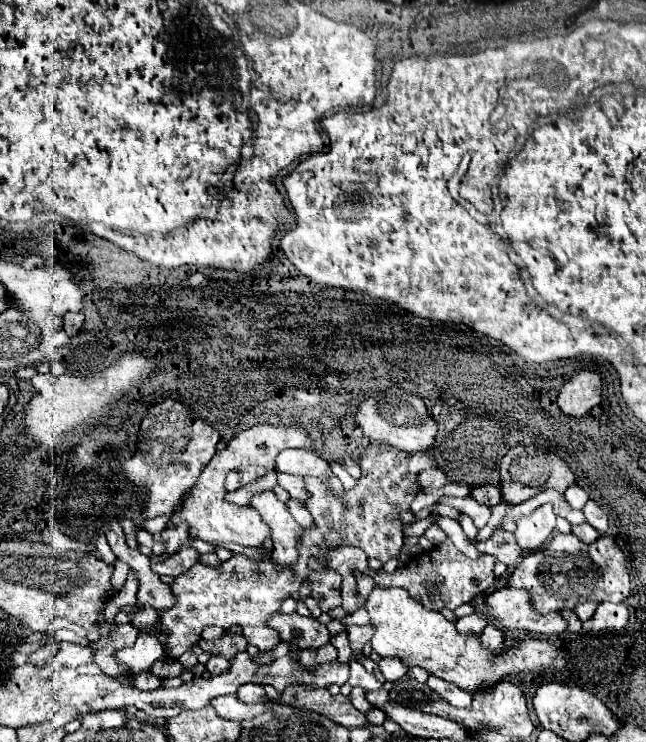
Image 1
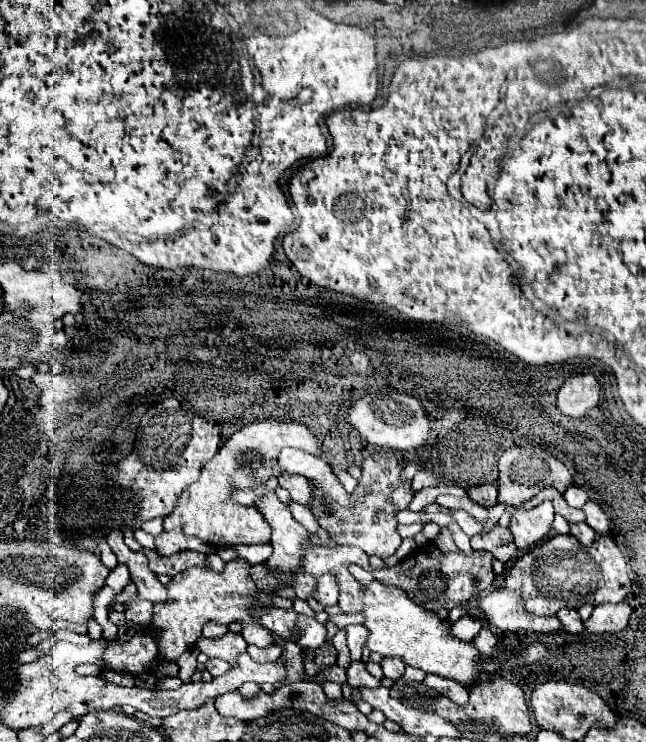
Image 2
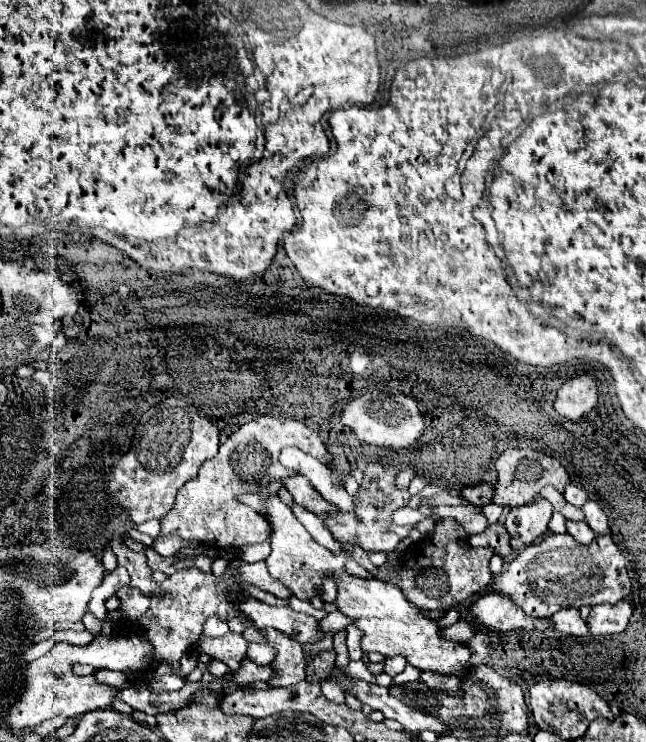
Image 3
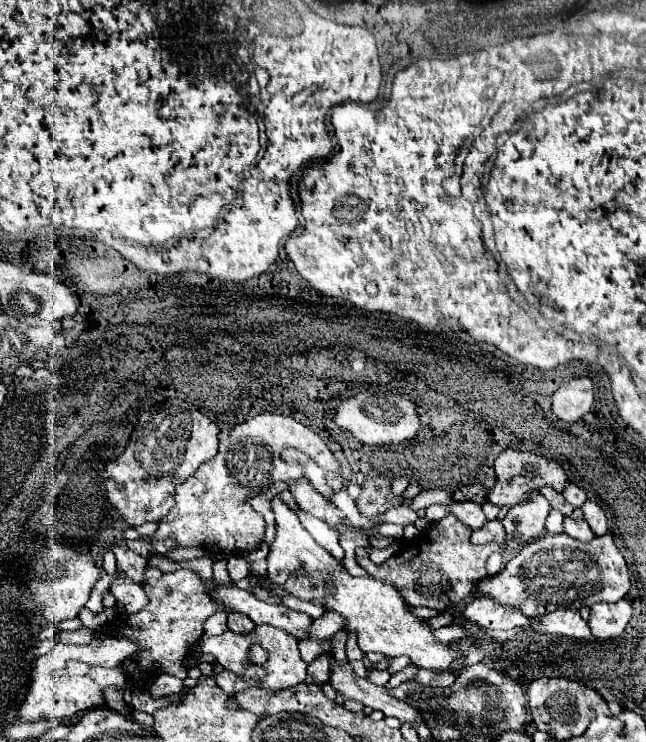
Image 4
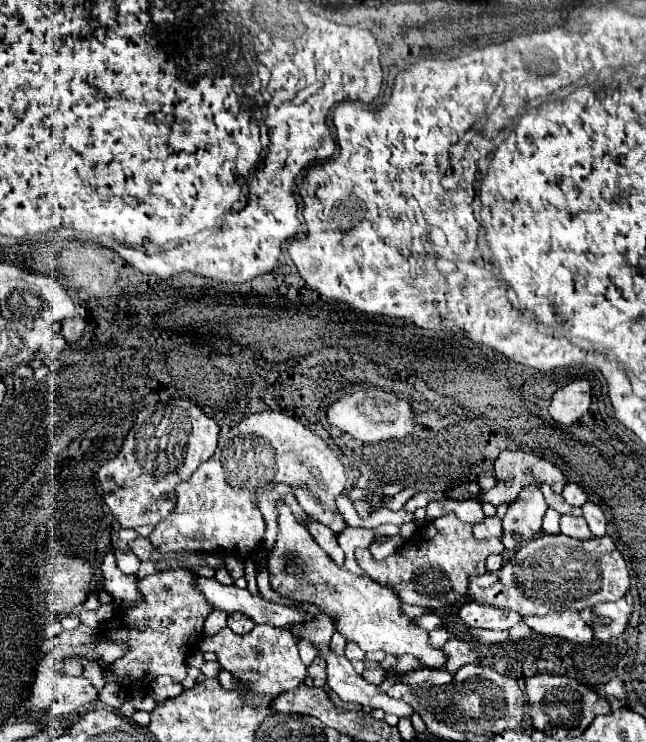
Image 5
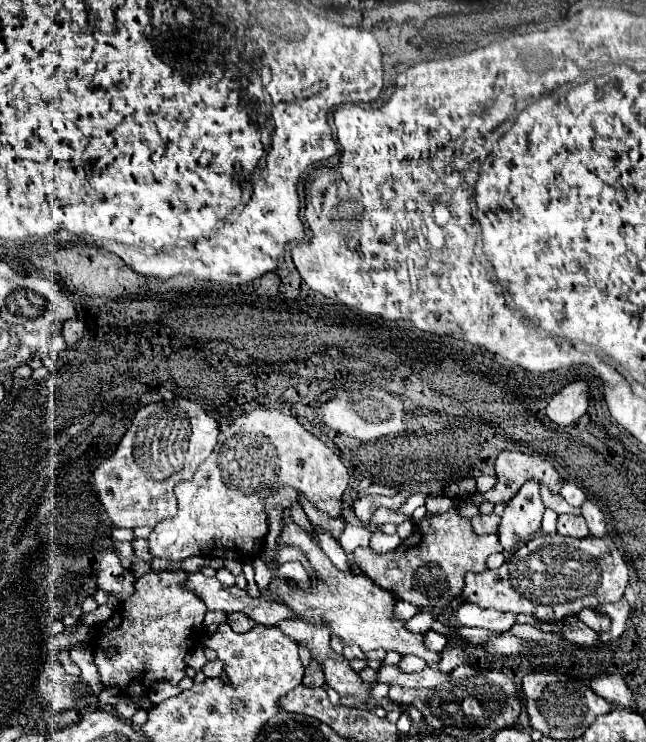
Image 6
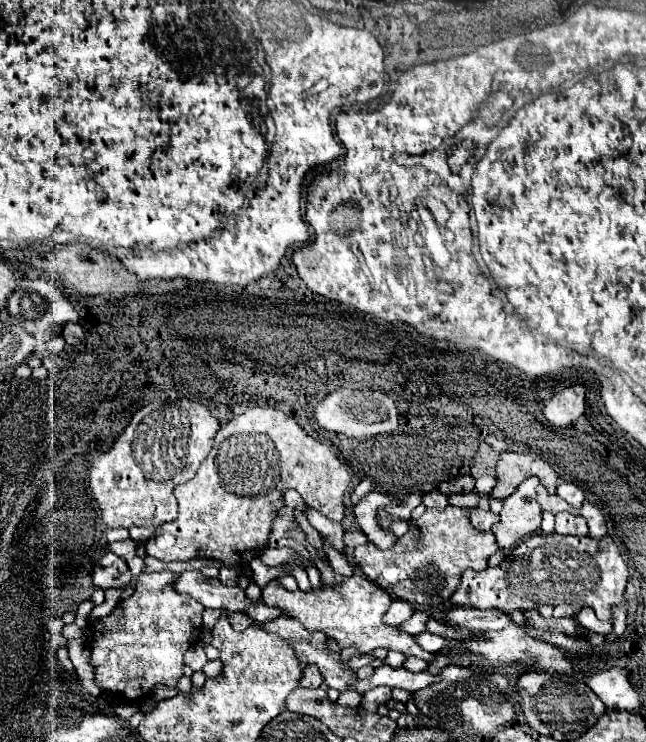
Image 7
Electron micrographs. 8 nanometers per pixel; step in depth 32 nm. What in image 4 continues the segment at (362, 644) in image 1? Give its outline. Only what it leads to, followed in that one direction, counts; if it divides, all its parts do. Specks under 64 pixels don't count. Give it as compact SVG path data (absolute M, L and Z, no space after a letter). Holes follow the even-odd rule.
M354 636L348 638L348 644L346 644L346 658L348 658L348 660L364 660L364 652L358 648Z

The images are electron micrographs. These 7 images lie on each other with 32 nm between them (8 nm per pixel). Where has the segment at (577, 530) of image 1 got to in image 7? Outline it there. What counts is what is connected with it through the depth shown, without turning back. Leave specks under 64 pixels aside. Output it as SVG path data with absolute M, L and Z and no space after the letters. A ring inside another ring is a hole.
M556 514L556 532L558 534L572 534L572 536L586 536L588 526L582 516L572 514Z

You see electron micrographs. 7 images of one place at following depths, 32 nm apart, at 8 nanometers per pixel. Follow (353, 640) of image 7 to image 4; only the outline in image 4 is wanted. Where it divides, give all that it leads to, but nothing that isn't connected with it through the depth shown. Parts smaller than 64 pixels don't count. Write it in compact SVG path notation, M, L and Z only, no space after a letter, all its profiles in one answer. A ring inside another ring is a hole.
M280 498L272 500L272 508L276 514L278 532L266 560L269 578L273 583L300 600L316 600L326 612L338 612L346 620L342 630L346 634L356 634L362 652L382 652L386 656L408 654L418 668L438 672L448 670L456 654L448 650L446 644L434 642L432 630L422 624L420 618L408 612L396 588L388 588L388 584L380 584L380 580L372 580L370 576L350 576L341 564L343 559L336 560L322 546L318 546L300 524L298 516ZM330 586L334 590L330 590Z

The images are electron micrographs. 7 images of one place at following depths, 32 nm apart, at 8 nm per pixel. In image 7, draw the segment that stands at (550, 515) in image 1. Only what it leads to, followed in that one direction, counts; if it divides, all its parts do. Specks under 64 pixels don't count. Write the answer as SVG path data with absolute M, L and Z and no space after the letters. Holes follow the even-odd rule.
M536 476L526 478L508 498L500 510L500 522L492 526L498 546L512 550L518 540L532 536L540 528L542 510L536 502L536 486L540 480Z

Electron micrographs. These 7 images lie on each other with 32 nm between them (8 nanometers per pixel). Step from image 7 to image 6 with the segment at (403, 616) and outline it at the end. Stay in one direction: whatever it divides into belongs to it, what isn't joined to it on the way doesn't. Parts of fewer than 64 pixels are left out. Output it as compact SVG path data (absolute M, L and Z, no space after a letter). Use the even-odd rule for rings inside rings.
M398 600L398 602L394 604L392 618L398 618L398 620L408 620L408 618L412 618L416 612L420 612L420 608L416 608L416 606L408 604L408 602L402 602L402 600Z

